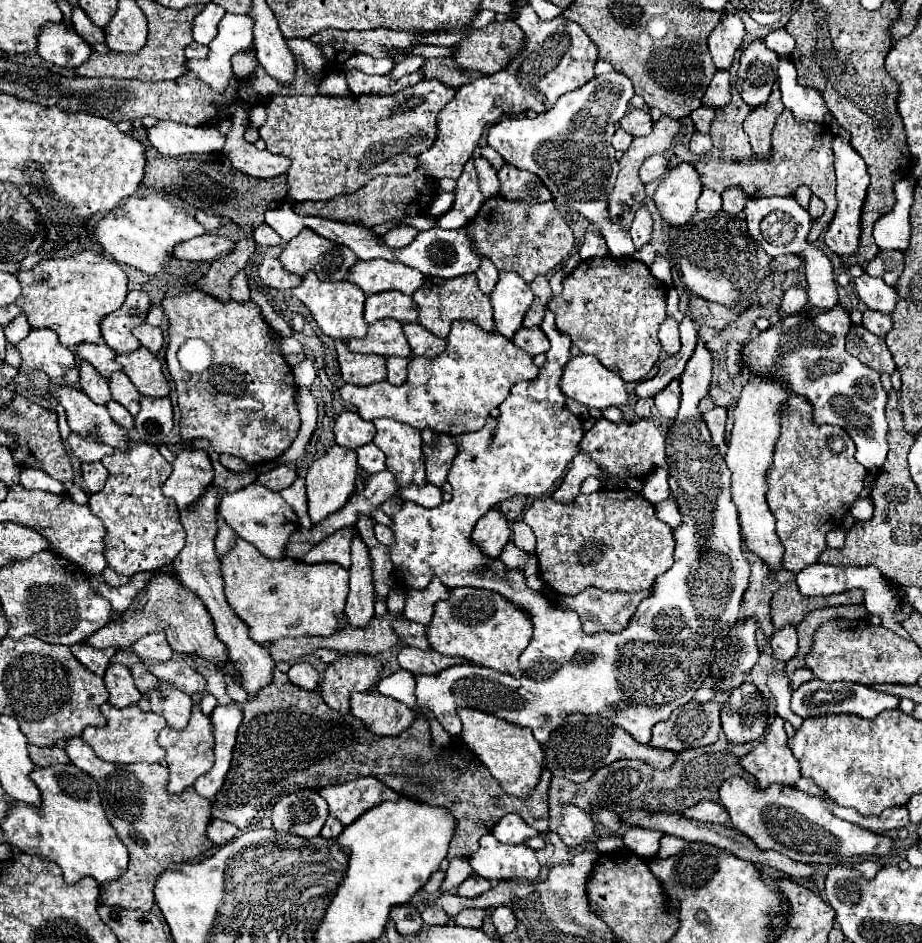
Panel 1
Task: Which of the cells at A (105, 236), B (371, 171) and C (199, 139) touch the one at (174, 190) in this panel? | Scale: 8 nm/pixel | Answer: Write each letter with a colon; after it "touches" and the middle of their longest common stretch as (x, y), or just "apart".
A: touches (163, 195)
B: touches (288, 185)
C: touches (176, 155)

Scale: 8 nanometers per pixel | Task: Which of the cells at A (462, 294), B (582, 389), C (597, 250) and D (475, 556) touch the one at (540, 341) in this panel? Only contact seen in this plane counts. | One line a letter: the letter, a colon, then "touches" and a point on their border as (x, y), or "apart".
A: apart
B: apart
C: apart
D: touches (546, 337)

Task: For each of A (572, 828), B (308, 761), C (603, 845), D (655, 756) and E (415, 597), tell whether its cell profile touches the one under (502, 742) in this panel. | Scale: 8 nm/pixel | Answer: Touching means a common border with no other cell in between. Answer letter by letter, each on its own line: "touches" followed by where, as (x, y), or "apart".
A: apart
B: touches (502, 787)
C: apart
D: touches (544, 755)
E: apart

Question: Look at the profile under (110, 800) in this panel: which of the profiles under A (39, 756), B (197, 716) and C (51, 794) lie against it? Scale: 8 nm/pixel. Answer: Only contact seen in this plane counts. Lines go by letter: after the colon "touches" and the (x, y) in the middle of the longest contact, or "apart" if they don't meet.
A: touches (67, 755)
B: touches (168, 782)
C: touches (107, 818)

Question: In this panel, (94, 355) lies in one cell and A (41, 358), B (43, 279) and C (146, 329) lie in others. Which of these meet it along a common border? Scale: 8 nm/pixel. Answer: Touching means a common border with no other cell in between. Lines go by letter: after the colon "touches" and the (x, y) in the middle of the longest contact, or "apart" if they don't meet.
A: touches (75, 358)
B: touches (87, 342)
C: apart

